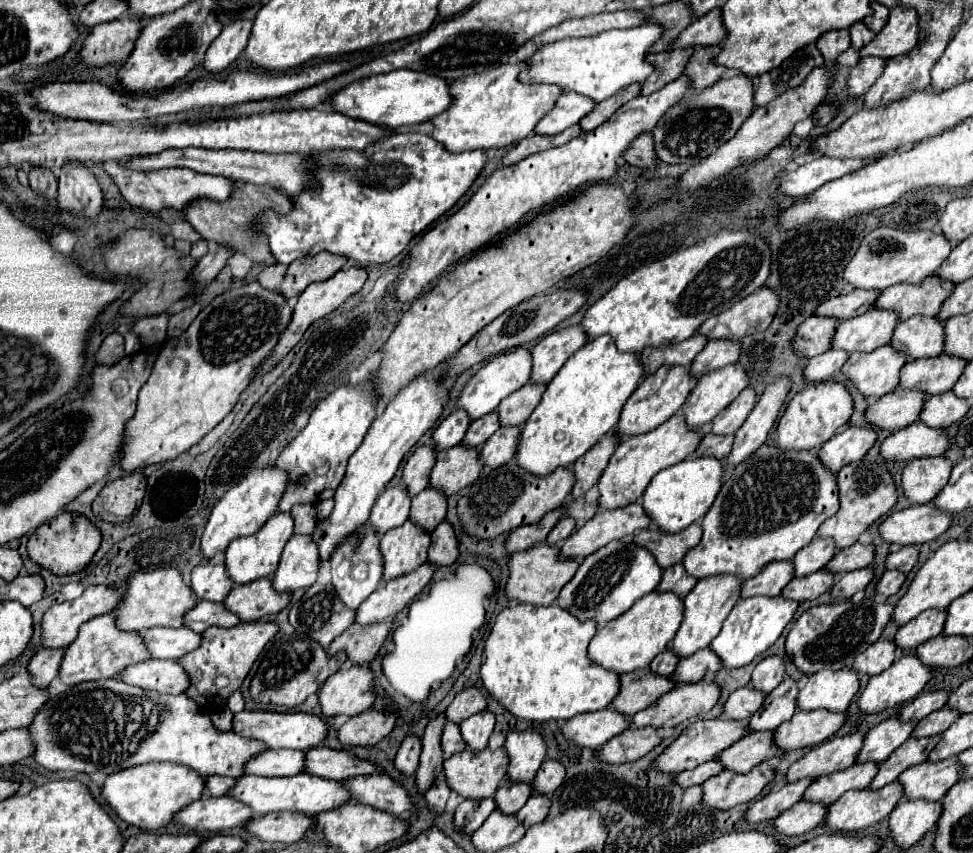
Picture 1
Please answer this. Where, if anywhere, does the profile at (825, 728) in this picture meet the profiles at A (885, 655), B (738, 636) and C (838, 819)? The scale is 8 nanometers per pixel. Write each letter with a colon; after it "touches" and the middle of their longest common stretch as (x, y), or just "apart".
A: apart
B: apart
C: apart

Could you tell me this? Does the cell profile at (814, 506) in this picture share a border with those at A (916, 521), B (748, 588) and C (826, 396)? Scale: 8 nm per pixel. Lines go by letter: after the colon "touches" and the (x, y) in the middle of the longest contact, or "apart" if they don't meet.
A: apart
B: touches (765, 566)
C: touches (793, 451)

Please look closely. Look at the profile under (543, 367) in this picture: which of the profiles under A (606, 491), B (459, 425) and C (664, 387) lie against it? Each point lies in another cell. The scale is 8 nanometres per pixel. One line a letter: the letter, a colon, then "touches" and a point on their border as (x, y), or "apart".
A: apart
B: apart
C: apart

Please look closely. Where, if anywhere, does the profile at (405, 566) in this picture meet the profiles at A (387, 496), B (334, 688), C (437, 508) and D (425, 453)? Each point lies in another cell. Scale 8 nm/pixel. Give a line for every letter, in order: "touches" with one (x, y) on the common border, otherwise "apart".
A: touches (394, 528)
B: apart
C: touches (419, 526)
D: apart

